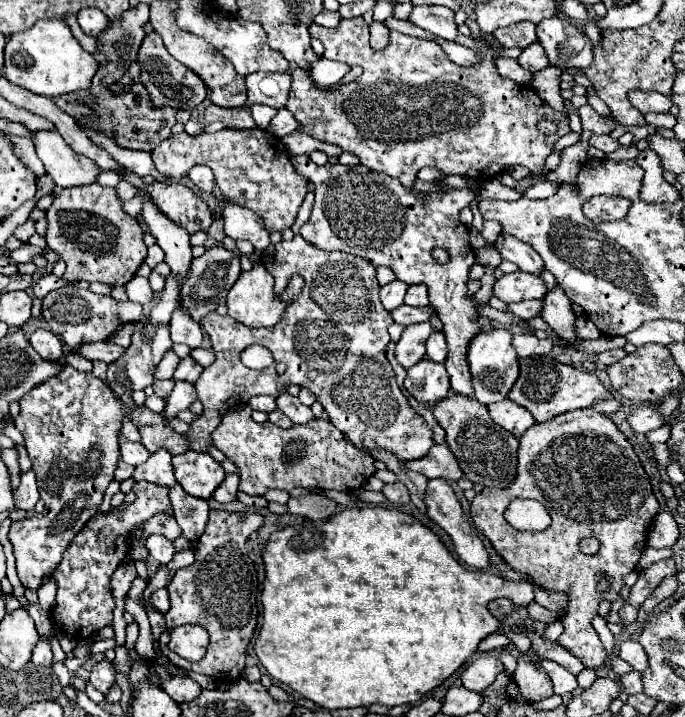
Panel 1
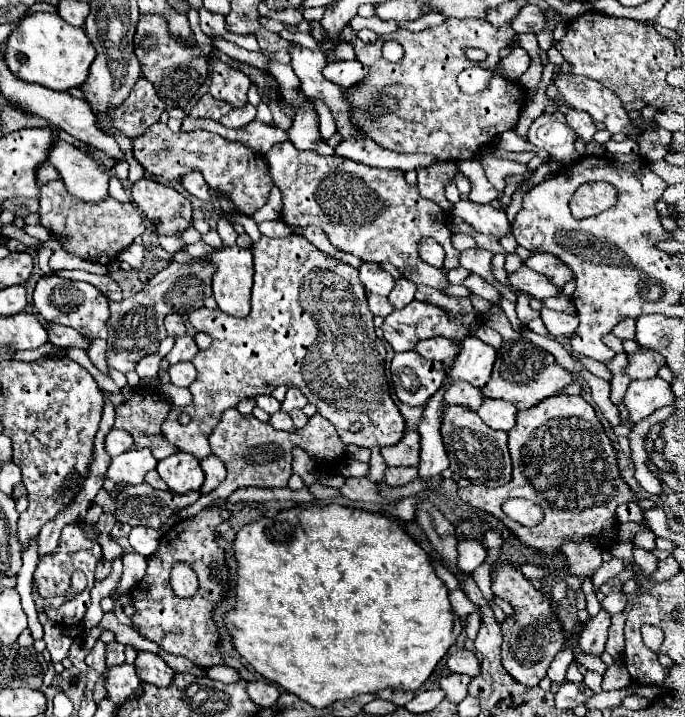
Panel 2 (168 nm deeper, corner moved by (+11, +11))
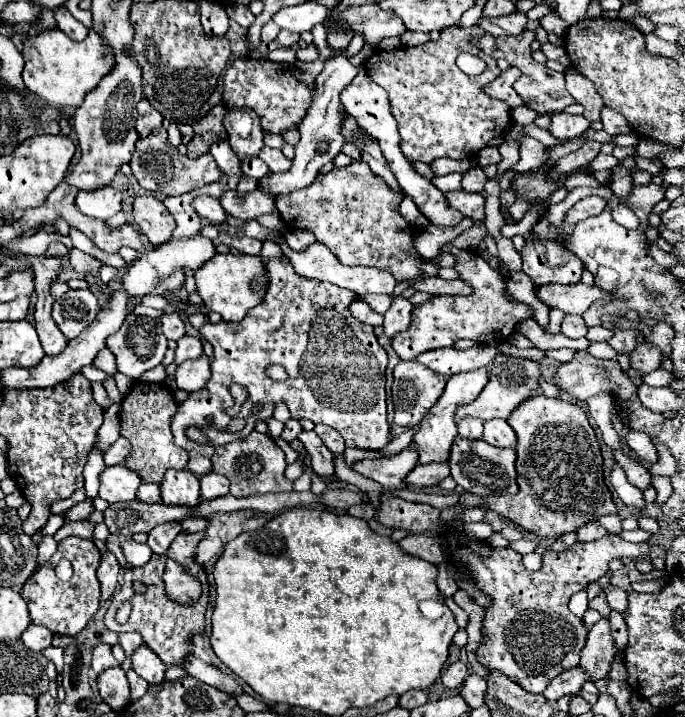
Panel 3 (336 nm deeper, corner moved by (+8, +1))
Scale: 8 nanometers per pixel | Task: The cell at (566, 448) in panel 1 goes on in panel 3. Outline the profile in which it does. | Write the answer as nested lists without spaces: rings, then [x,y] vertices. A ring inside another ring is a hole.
[[[532,397],[532,399],[522,401],[512,411],[512,415],[508,417],[508,425],[514,427],[514,431],[518,435],[516,471],[518,471],[520,491],[516,495],[508,495],[508,497],[486,497],[486,507],[490,511],[496,511],[496,513],[512,519],[516,525],[520,525],[526,531],[532,531],[540,537],[560,537],[564,533],[576,531],[584,523],[596,521],[602,515],[616,513],[616,505],[612,501],[610,489],[604,485],[604,477],[602,477],[600,445],[598,445],[596,433],[590,427],[588,417],[582,407],[564,403],[560,399]]]

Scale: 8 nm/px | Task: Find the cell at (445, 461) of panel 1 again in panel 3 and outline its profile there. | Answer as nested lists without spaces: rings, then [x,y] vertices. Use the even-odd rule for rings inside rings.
[[[406,447],[398,455],[384,457],[384,459],[362,459],[352,465],[352,469],[368,479],[374,479],[382,483],[384,487],[400,487],[406,479],[406,475],[414,469],[418,463],[418,453],[414,447]]]

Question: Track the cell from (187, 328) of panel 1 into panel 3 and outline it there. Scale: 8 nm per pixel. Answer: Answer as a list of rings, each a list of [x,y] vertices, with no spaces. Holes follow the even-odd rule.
[[[176,313],[162,315],[162,317],[160,317],[160,323],[162,323],[162,333],[166,335],[166,339],[178,341],[180,337],[186,335],[186,331],[184,331],[184,321],[182,321],[180,315],[176,315]]]

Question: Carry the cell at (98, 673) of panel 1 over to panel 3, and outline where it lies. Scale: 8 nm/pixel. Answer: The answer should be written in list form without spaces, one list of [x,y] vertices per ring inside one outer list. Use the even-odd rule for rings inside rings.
[[[106,643],[96,645],[96,647],[94,647],[94,655],[92,655],[92,669],[94,669],[96,673],[102,673],[104,669],[114,667],[114,665],[118,665],[118,663],[116,663],[116,659],[114,659],[114,655],[112,655],[110,645],[106,645]]]

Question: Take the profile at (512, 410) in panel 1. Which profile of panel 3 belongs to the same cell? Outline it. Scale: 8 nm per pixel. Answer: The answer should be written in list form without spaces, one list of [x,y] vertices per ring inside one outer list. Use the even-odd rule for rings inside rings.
[[[490,419],[484,423],[484,437],[486,443],[494,447],[516,447],[516,433],[504,419]]]

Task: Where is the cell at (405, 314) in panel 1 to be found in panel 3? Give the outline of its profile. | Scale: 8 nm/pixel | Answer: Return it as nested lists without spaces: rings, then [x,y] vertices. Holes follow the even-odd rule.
[[[358,299],[358,301],[352,301],[350,303],[350,307],[348,307],[348,311],[350,311],[350,315],[354,317],[354,319],[358,319],[360,323],[366,323],[366,325],[372,325],[372,327],[376,327],[376,325],[382,325],[382,315],[378,315],[378,313],[374,313],[372,309],[370,309],[370,305],[368,303],[364,303],[362,299]]]

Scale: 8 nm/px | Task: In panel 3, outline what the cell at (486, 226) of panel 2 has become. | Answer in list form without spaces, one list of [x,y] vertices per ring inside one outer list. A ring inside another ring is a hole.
[[[450,191],[446,193],[446,199],[452,207],[456,207],[464,217],[474,217],[476,223],[484,219],[484,197],[480,193],[468,193],[468,191]]]

